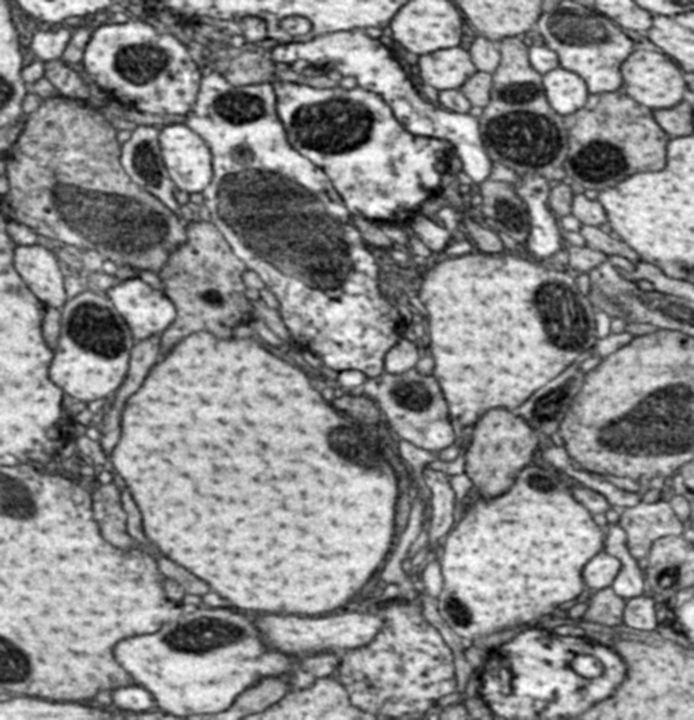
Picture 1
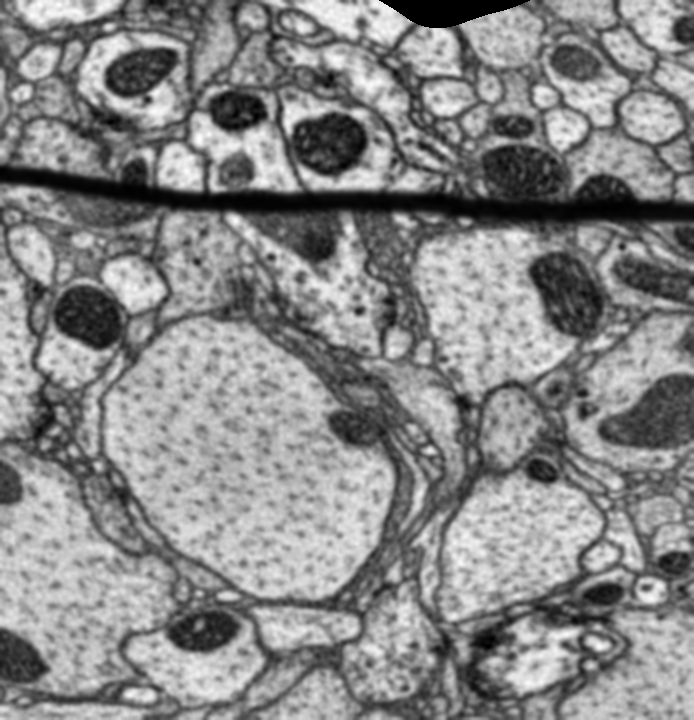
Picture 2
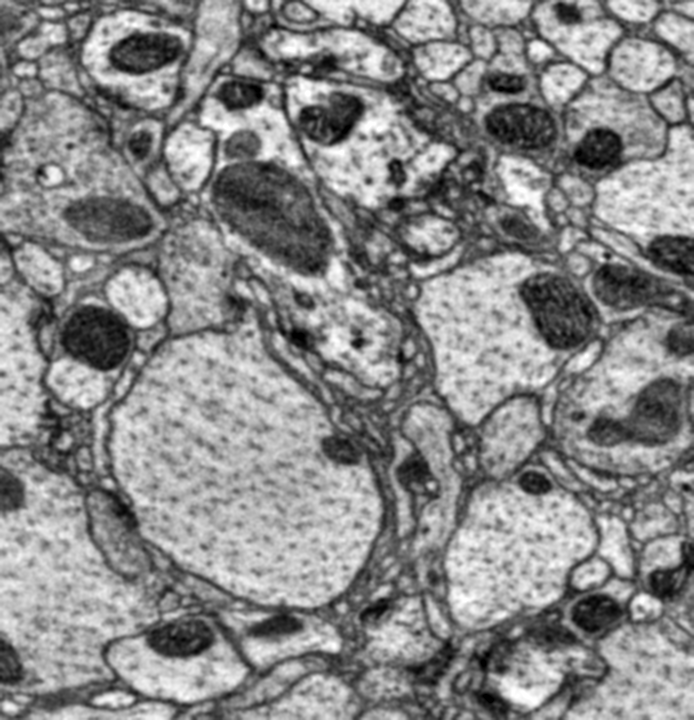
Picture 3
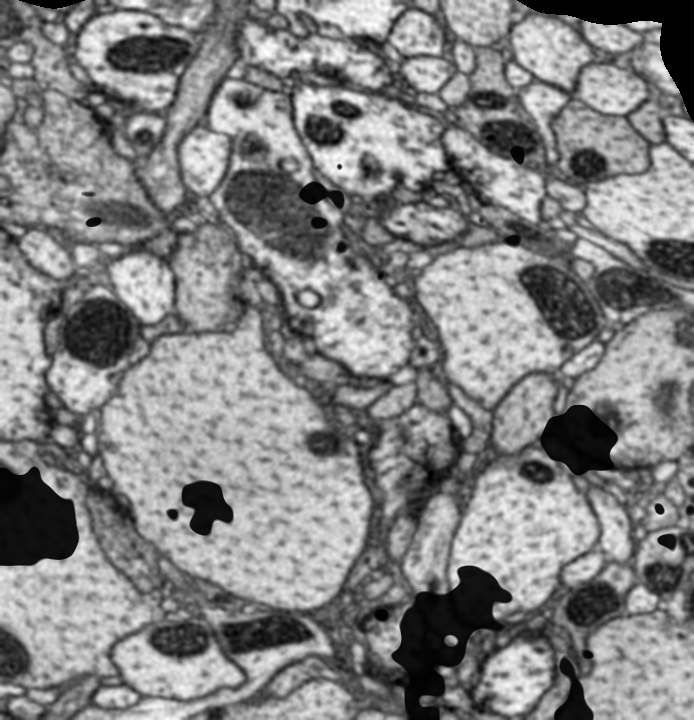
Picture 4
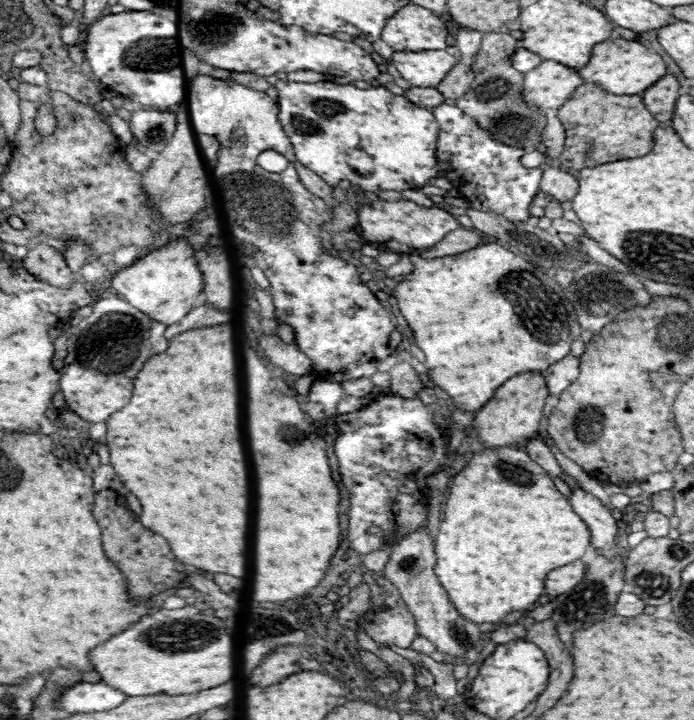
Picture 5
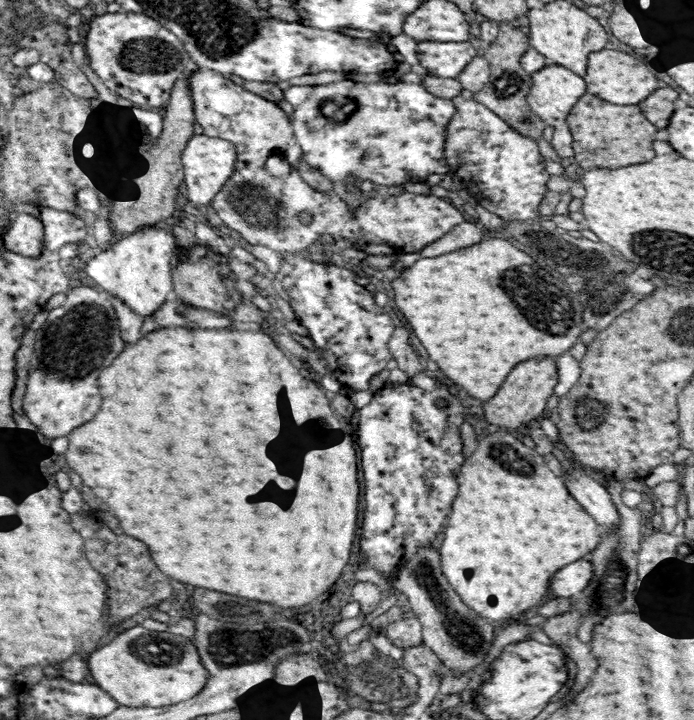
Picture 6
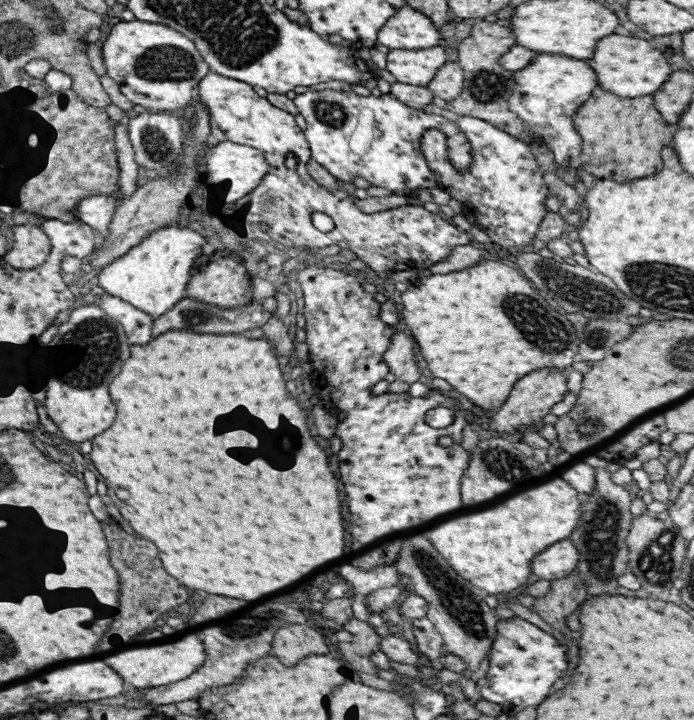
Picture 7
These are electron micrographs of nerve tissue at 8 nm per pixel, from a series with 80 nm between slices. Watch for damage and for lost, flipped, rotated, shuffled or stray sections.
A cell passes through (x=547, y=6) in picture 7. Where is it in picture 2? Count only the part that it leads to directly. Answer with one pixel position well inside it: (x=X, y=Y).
(x=594, y=96)

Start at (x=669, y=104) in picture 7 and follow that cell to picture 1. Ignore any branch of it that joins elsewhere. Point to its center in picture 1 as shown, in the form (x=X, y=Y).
(x=677, y=121)

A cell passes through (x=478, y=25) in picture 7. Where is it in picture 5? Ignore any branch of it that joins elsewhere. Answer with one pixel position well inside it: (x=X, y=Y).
(x=494, y=100)

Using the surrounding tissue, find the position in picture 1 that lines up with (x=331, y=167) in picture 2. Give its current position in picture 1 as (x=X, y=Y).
(x=336, y=146)

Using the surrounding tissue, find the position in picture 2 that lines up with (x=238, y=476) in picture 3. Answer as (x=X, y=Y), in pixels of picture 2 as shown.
(x=239, y=458)

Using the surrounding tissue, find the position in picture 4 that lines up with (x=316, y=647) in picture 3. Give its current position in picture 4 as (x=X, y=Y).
(x=316, y=653)

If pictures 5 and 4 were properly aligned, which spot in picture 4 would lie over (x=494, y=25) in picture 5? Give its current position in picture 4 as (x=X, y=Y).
(x=483, y=36)

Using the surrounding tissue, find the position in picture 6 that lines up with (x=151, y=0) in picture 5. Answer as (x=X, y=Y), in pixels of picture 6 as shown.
(x=143, y=2)

